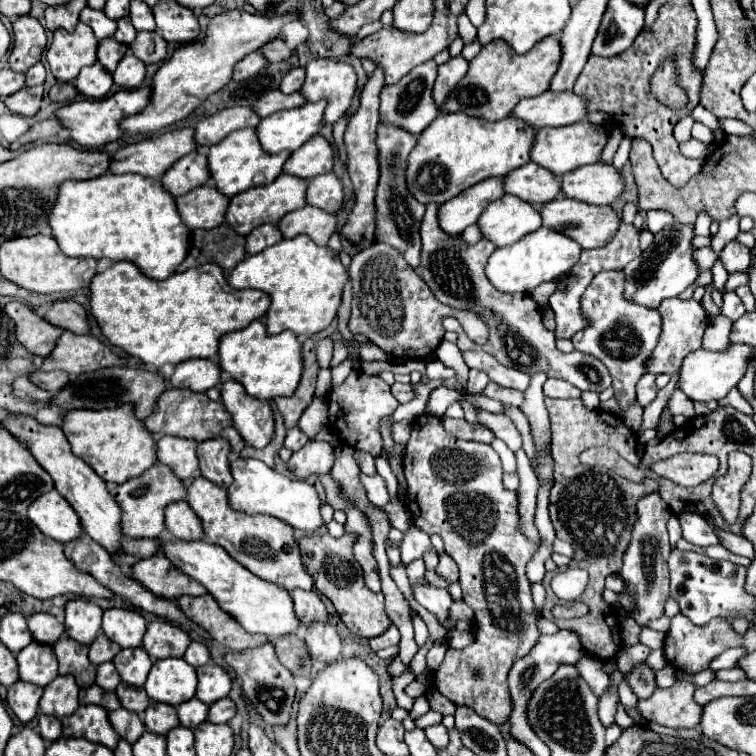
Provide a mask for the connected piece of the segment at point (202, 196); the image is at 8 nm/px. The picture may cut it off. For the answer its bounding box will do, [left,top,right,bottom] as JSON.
[176,186,228,228]

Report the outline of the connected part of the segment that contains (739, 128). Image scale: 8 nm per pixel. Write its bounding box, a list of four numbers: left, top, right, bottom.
[719,119,754,135]

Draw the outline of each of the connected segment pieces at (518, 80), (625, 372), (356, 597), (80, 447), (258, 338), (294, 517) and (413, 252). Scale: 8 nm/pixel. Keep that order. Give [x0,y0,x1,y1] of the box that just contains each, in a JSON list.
[[440,36,562,122],[574,272,660,418],[298,534,390,638],[62,406,156,484],[218,320,302,400],[228,458,322,532],[376,124,426,270]]

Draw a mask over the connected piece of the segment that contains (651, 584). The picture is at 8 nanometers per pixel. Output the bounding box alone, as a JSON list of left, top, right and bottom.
[620,492,672,626]

